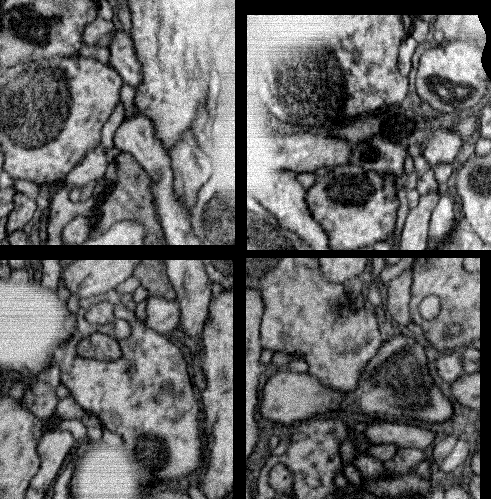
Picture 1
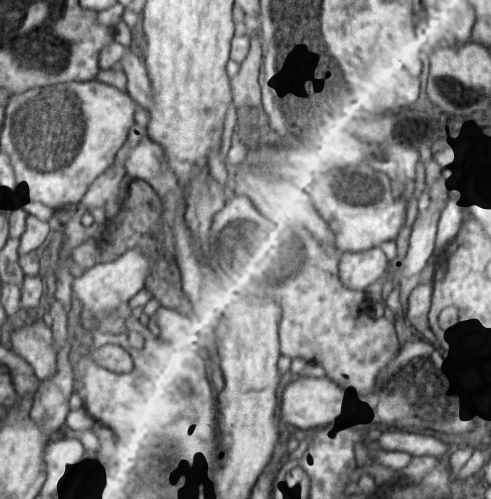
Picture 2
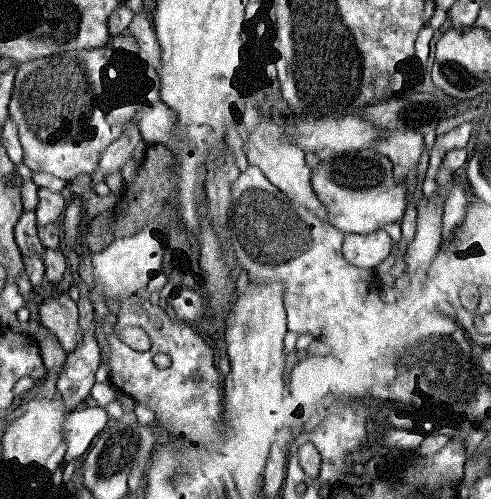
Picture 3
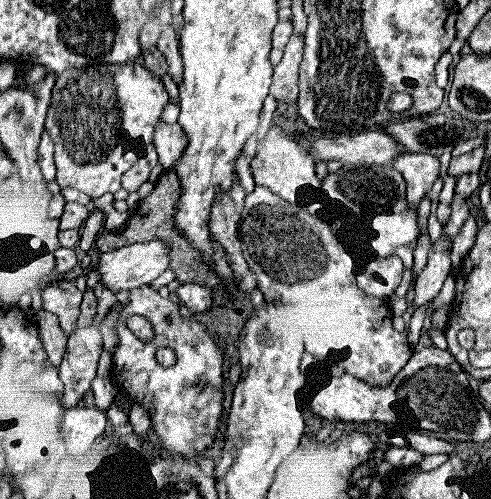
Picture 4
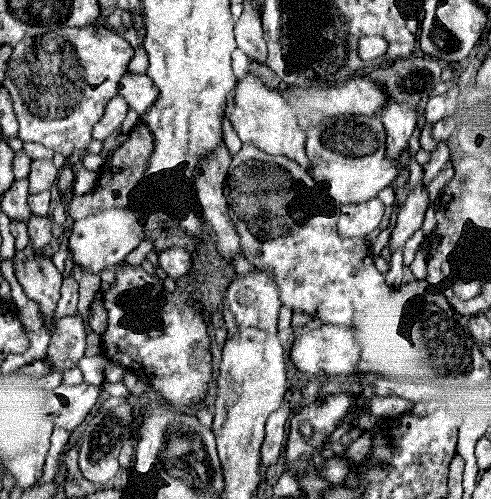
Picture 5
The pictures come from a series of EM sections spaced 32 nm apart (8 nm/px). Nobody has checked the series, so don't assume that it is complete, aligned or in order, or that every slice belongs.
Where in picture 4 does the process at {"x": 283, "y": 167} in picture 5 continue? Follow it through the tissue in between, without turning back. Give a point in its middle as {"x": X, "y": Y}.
{"x": 299, "y": 264}

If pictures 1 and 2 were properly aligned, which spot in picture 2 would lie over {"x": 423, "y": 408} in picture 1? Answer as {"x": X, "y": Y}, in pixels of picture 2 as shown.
{"x": 440, "y": 417}

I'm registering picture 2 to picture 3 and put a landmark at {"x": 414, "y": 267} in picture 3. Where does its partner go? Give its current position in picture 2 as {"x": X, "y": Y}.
{"x": 404, "y": 282}

